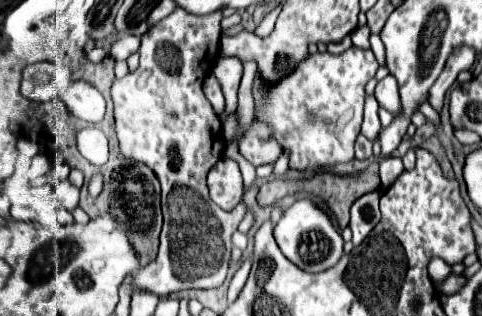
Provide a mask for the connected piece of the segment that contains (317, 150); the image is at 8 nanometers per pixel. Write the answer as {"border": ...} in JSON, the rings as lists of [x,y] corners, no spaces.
{"border":[[[358,46],[344,54],[312,54],[290,76],[274,86],[266,86],[258,76],[254,82],[256,116],[264,120],[290,150],[290,168],[314,172],[320,166],[332,166],[354,158],[354,140],[360,134],[364,110],[364,86],[376,74],[378,62],[372,50]]]}

